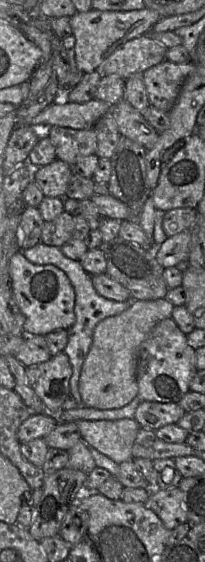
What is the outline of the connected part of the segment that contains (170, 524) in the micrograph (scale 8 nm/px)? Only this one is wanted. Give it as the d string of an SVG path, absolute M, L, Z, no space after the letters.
M178 486L169 489L150 489L149 498L143 504L156 513L168 530L172 531L178 525L188 522L182 505L182 492Z

